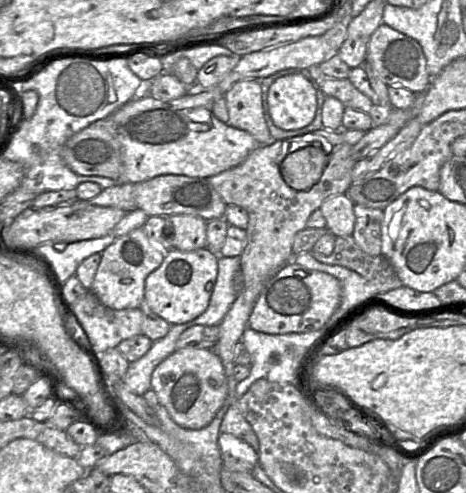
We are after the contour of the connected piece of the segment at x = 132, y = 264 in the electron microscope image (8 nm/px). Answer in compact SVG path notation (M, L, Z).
M137 228L117 238L102 253L91 291L100 302L115 310L142 308L144 306L145 280L156 270L165 252L151 243L142 228Z

